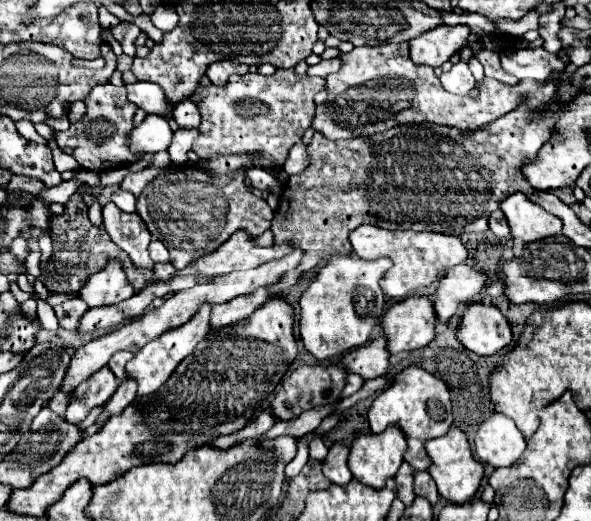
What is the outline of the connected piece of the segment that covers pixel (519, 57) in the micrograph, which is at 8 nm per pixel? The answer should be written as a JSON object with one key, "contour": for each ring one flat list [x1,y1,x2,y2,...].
{"contour":[[506,48,504,52,508,52,508,60,502,58,502,68,518,80,532,78,544,82,552,72,564,72,566,68,558,56,544,48]]}

